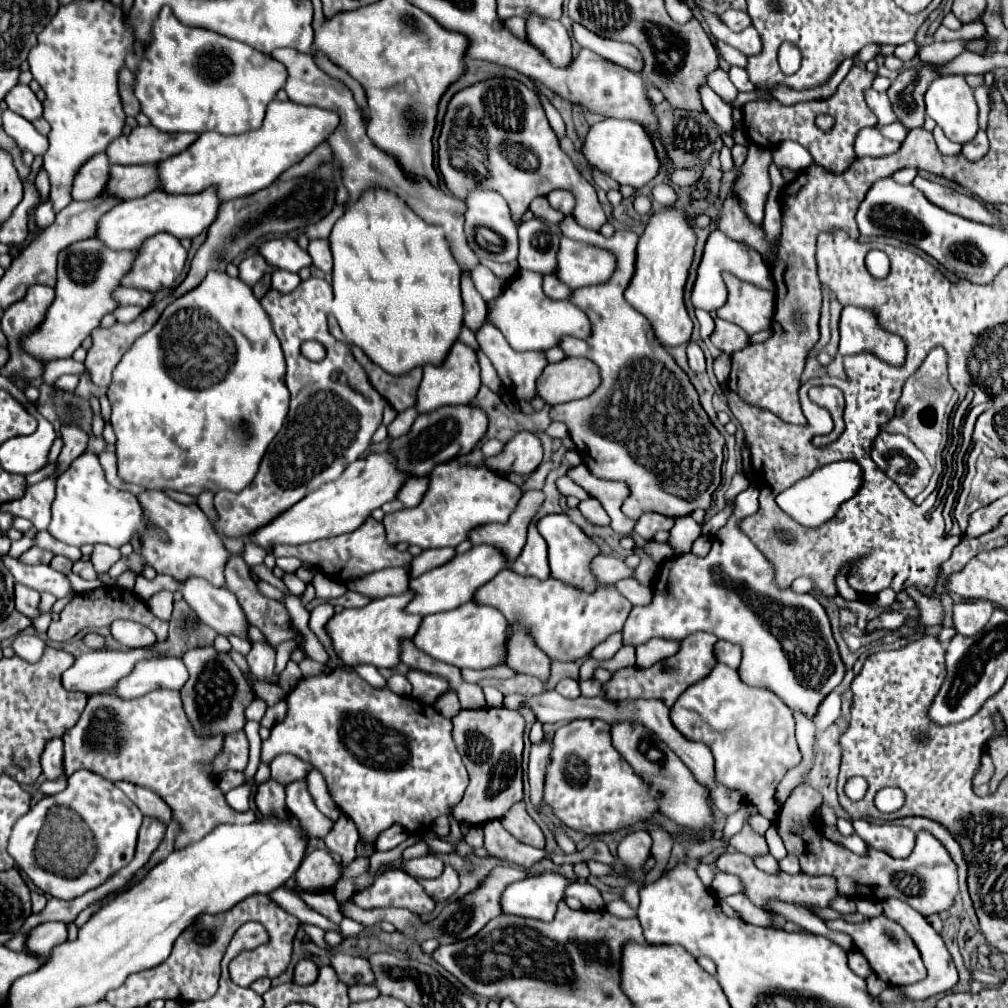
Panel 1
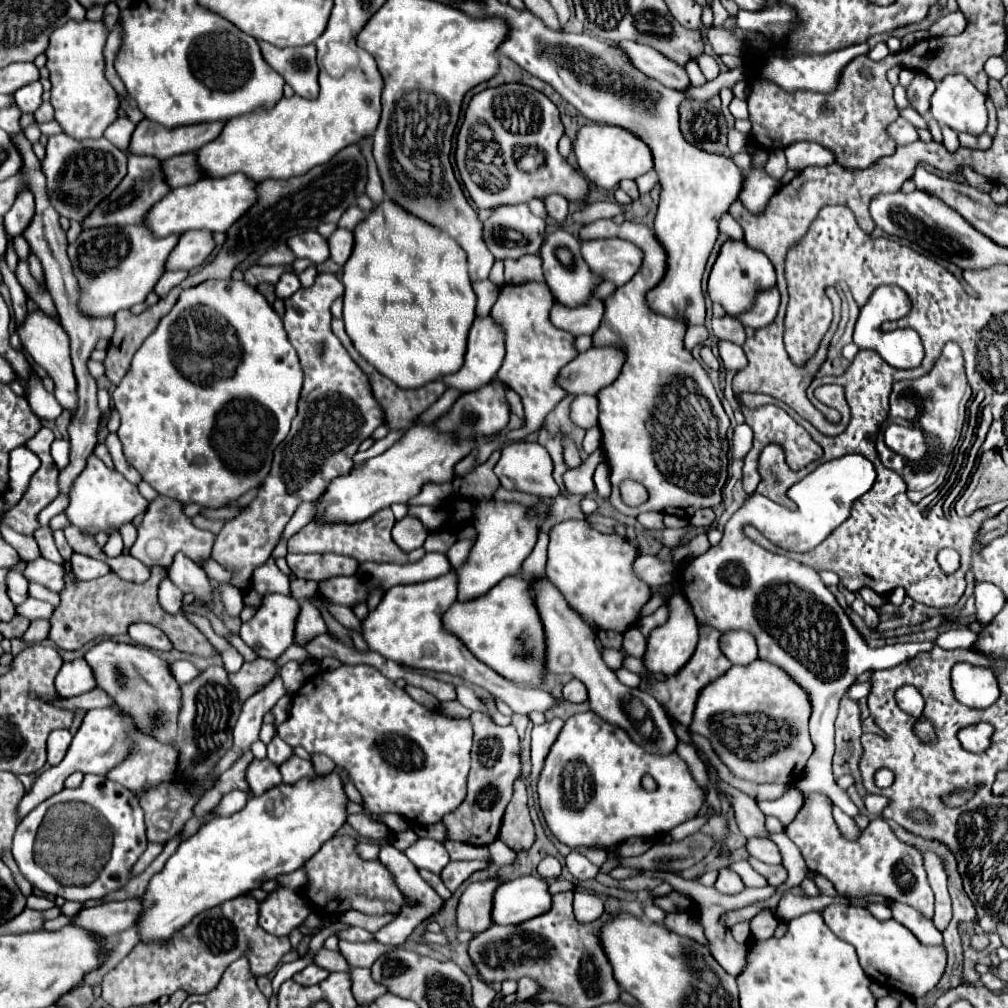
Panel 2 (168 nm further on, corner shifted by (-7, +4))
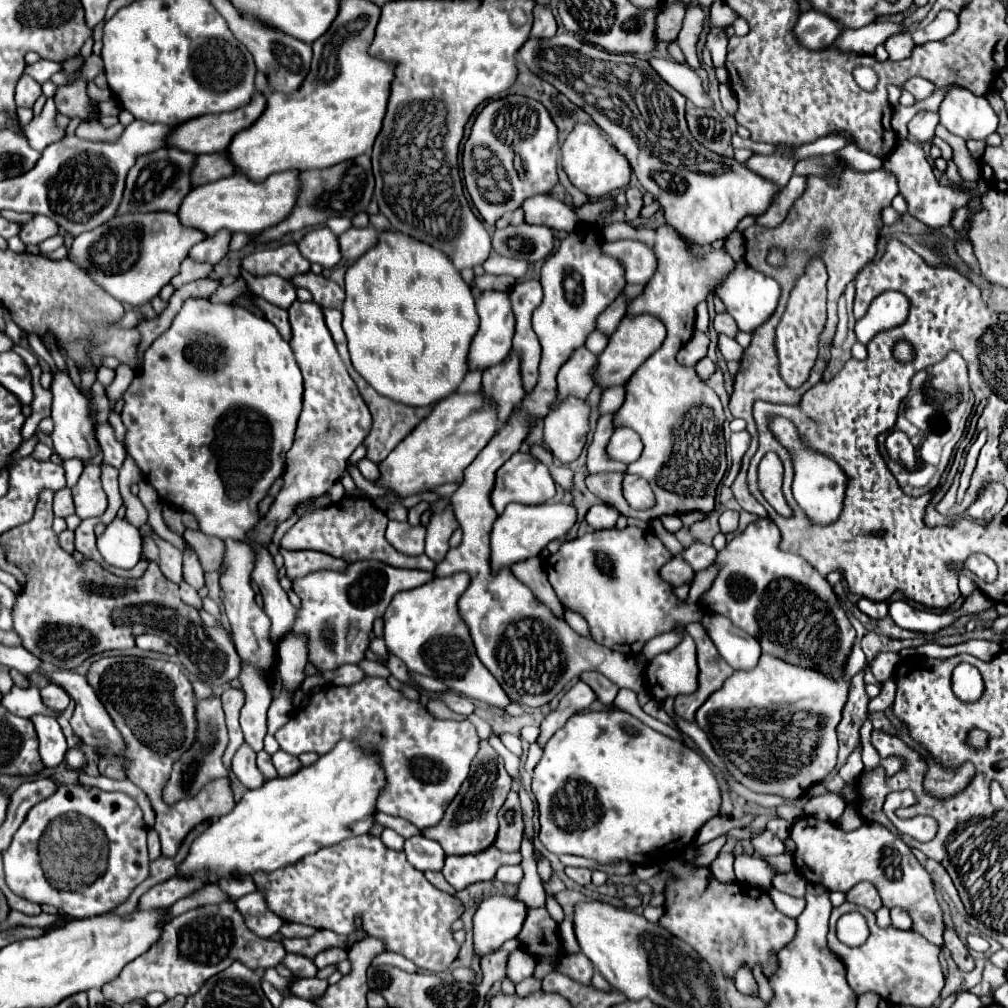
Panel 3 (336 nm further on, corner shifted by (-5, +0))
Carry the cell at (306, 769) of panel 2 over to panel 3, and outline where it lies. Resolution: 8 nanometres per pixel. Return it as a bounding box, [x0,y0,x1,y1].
[273,750,301,778]

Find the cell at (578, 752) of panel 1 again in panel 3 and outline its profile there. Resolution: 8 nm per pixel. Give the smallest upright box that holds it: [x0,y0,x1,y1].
[533,710,721,864]

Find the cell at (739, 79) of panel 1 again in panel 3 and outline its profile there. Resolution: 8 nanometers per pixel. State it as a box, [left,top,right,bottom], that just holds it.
[707,27,727,68]

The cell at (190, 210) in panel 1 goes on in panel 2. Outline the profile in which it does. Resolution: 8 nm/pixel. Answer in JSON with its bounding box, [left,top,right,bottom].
[145,174,255,238]

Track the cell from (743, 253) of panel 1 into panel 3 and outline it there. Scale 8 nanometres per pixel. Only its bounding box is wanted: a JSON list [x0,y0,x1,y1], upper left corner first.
[715,260,781,332]

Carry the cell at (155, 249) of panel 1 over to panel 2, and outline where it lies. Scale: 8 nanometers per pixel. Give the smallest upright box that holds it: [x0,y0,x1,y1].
[167,230,215,270]

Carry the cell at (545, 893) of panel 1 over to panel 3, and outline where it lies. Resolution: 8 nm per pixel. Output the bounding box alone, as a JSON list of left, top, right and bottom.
[473,896,527,956]

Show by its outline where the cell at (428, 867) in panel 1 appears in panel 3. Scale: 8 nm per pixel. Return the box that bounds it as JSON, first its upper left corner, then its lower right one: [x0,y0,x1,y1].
[405,836,445,872]

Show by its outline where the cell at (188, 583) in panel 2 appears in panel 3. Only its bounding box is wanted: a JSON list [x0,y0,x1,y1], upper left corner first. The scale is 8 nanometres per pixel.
[145,538,183,584]

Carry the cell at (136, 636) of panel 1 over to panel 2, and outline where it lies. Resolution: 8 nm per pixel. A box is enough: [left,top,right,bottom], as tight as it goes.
[129,622,173,652]

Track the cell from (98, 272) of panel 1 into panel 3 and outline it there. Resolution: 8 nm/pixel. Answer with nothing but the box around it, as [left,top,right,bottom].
[69,214,205,308]

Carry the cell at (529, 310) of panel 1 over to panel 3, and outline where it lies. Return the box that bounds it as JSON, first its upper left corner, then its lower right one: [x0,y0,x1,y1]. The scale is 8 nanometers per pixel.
[595,298,627,336]

